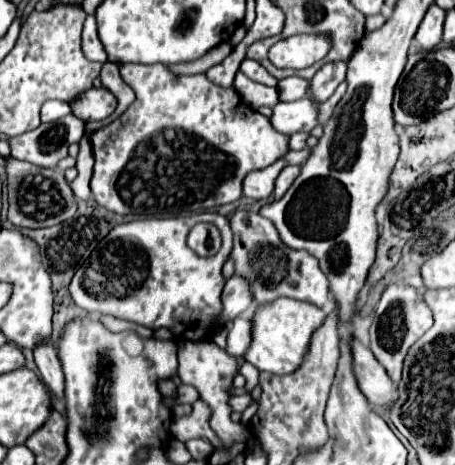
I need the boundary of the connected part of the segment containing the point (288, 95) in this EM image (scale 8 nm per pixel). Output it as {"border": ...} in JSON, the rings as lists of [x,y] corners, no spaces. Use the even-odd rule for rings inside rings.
{"border":[[[287,77],[279,81],[279,97],[281,101],[297,101],[307,95],[307,79],[303,77]]]}

